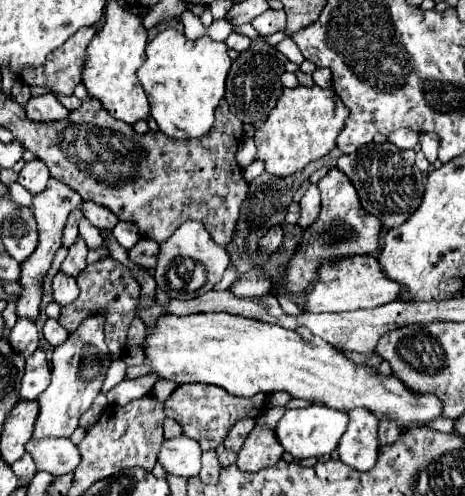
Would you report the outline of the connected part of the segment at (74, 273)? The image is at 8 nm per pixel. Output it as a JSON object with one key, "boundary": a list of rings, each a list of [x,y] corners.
{"boundary":[[[78,237],[76,243],[68,249],[68,255],[60,265],[60,271],[70,277],[78,277],[86,269],[86,253],[88,253],[88,247],[86,247],[84,239]]]}

